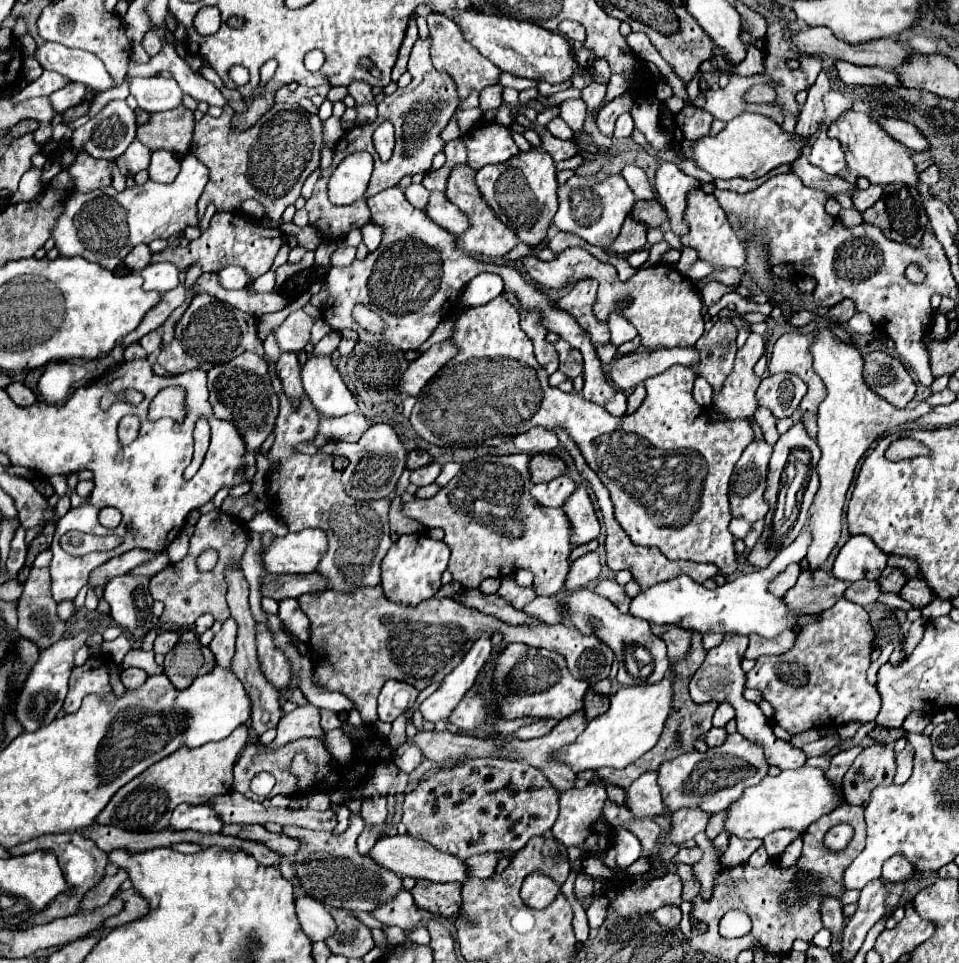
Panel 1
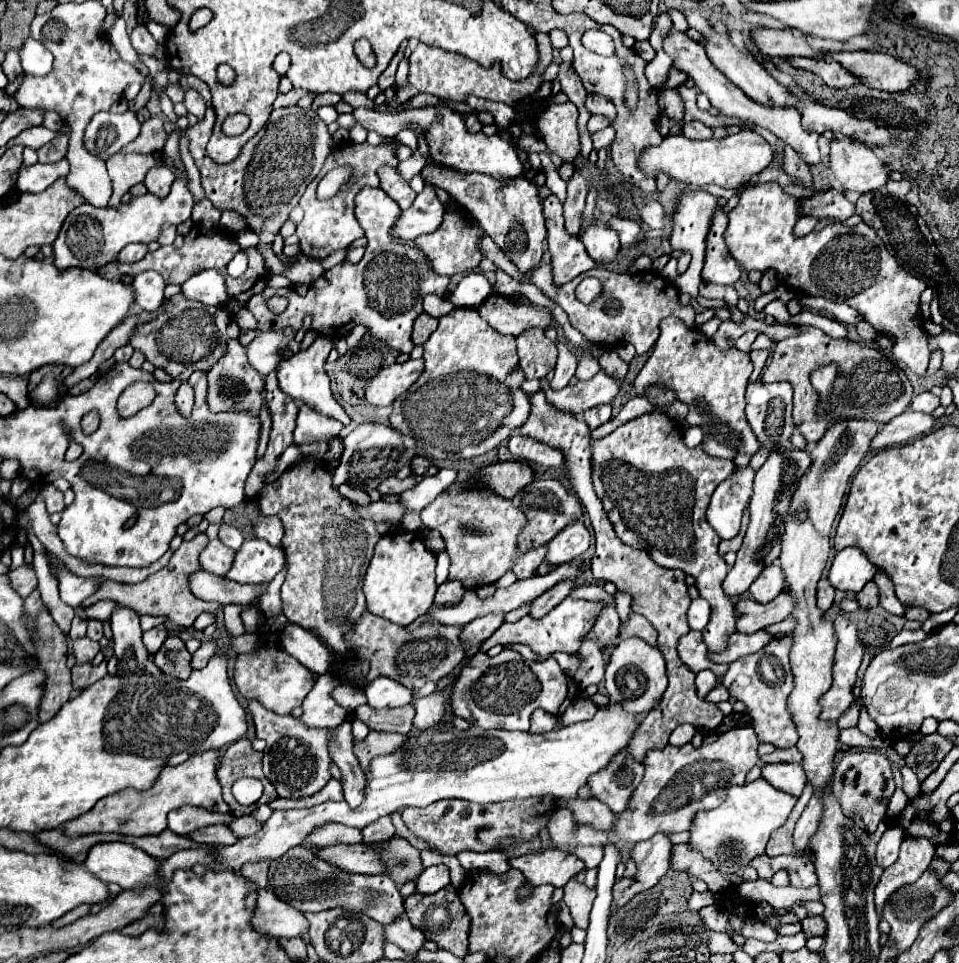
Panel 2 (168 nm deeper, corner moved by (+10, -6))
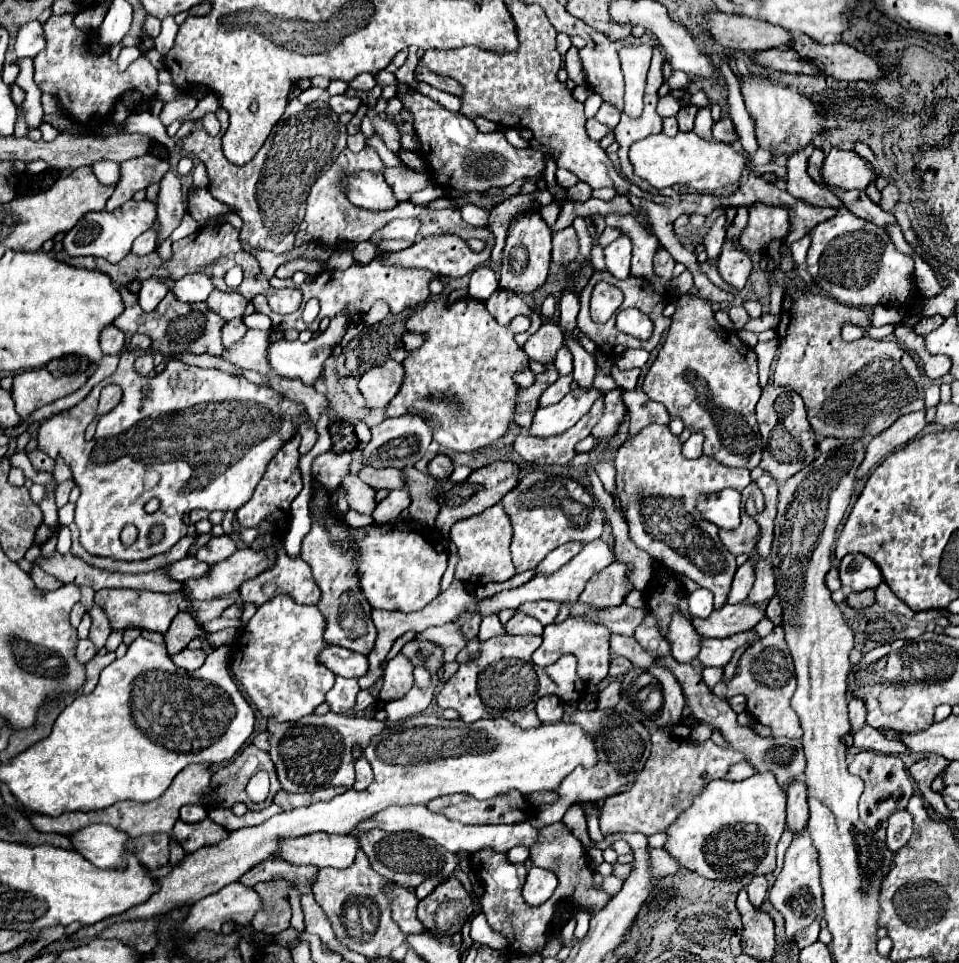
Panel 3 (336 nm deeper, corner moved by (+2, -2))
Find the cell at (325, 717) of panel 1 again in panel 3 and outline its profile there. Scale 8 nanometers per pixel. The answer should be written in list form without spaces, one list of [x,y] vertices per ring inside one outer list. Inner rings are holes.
[[[361,755],[357,761],[355,761],[355,785],[353,789],[357,791],[365,791],[373,781],[373,771],[371,771],[371,765],[369,761],[365,759],[365,755]]]

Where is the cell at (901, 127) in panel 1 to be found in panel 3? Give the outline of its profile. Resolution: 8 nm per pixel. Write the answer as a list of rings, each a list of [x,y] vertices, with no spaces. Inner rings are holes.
[[[739,75],[741,93],[747,105],[747,111],[755,117],[757,123],[757,141],[759,147],[769,149],[771,155],[791,155],[803,147],[807,147],[813,139],[813,135],[825,133],[825,127],[821,125],[823,117],[817,113],[817,105],[809,101],[805,95],[795,91],[787,85],[775,85],[767,81],[763,75]]]

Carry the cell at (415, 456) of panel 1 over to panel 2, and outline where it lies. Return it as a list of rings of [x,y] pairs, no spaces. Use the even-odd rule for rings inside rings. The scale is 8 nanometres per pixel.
[[[413,457],[411,461],[411,469],[413,469],[413,475],[421,475],[421,477],[431,477],[435,475],[439,469],[425,457]]]

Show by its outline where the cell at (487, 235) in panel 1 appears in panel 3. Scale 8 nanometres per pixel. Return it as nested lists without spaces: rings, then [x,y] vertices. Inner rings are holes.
[[[445,233],[445,235],[429,235],[419,239],[417,243],[413,243],[411,247],[399,251],[399,253],[381,253],[385,263],[391,265],[405,265],[405,267],[419,267],[419,269],[429,269],[437,275],[449,275],[449,277],[463,277],[467,273],[471,273],[475,267],[483,265],[490,258],[493,249],[493,244],[488,243],[481,252],[474,252],[469,249],[469,245],[453,235],[453,233]]]

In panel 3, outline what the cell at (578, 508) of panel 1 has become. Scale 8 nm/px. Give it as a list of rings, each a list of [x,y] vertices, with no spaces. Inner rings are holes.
[[[569,541],[557,549],[553,549],[537,567],[537,573],[555,573],[559,567],[563,567],[567,561],[571,561],[579,551],[583,549],[583,545],[579,541]]]

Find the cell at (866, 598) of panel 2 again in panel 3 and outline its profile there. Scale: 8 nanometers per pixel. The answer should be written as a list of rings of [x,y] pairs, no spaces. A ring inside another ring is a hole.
[[[869,589],[869,591],[861,591],[861,593],[849,593],[847,595],[847,603],[851,607],[857,607],[857,609],[869,607],[869,605],[875,603],[875,591]]]

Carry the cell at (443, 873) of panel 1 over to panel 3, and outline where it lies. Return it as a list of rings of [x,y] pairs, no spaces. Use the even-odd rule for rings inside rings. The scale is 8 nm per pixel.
[[[311,833],[281,841],[281,851],[277,855],[295,865],[349,867],[359,849],[361,845],[353,835]]]

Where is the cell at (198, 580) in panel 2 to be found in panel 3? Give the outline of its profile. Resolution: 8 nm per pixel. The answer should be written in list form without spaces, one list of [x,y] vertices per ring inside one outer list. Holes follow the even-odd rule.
[[[185,557],[185,559],[173,563],[173,565],[165,567],[165,569],[169,569],[169,575],[171,575],[173,579],[181,581],[181,583],[183,583],[183,581],[189,581],[189,579],[203,577],[205,573],[209,573],[209,565],[203,563],[203,561],[197,561],[195,557]]]

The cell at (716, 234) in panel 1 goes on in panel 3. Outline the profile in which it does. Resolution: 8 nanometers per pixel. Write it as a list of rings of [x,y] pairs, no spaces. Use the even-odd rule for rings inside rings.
[[[725,241],[721,255],[717,259],[717,267],[719,267],[719,275],[729,285],[733,285],[737,291],[741,291],[747,283],[749,273],[751,273],[751,259],[733,241]]]

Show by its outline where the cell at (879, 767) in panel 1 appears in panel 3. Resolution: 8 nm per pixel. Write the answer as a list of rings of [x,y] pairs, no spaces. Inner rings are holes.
[[[861,751],[849,763],[849,771],[865,781],[865,791],[859,799],[859,817],[861,821],[871,827],[879,839],[885,839],[887,819],[891,813],[905,809],[909,797],[913,795],[913,781],[909,771],[905,769],[903,761],[897,755],[883,755],[875,751]]]

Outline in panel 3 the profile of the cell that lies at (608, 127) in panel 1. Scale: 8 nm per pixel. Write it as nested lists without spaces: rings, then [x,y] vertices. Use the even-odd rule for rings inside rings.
[[[603,103],[601,109],[597,111],[595,119],[597,119],[599,123],[607,125],[609,129],[615,129],[615,125],[619,123],[619,115],[621,115],[621,111],[619,111],[617,107],[613,107],[613,105],[609,105],[609,103]]]

